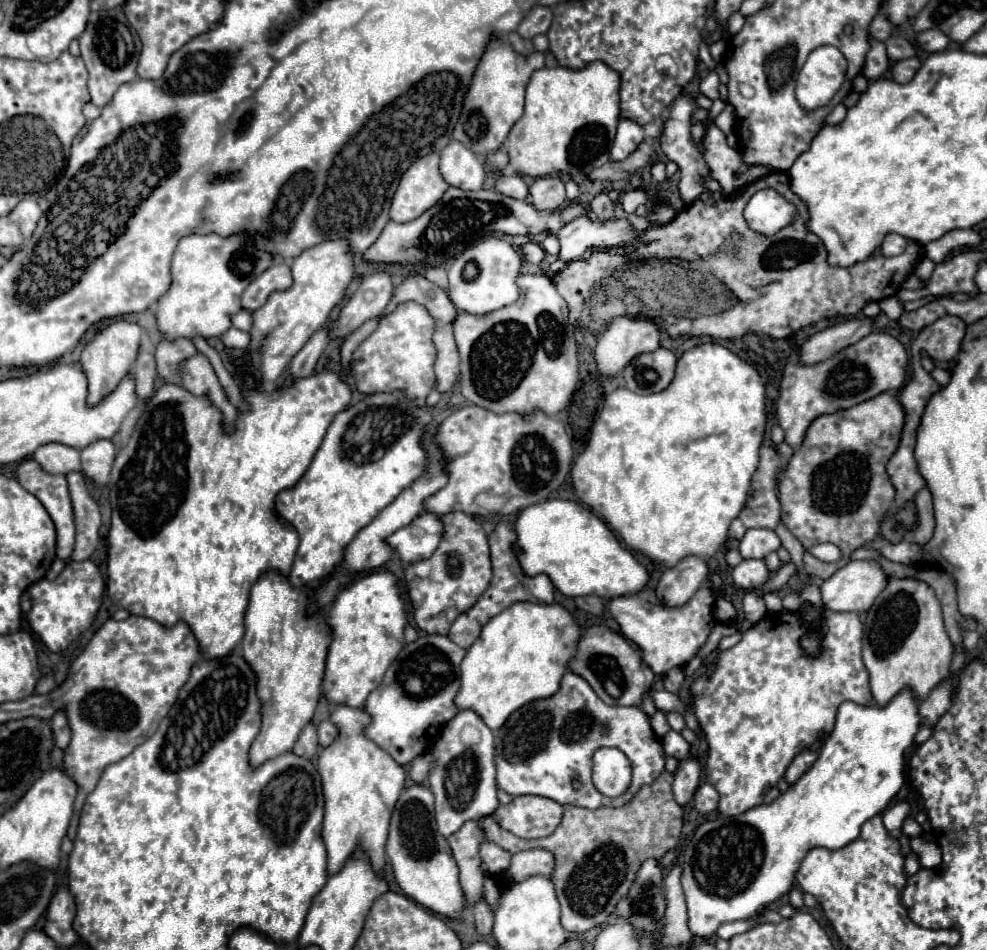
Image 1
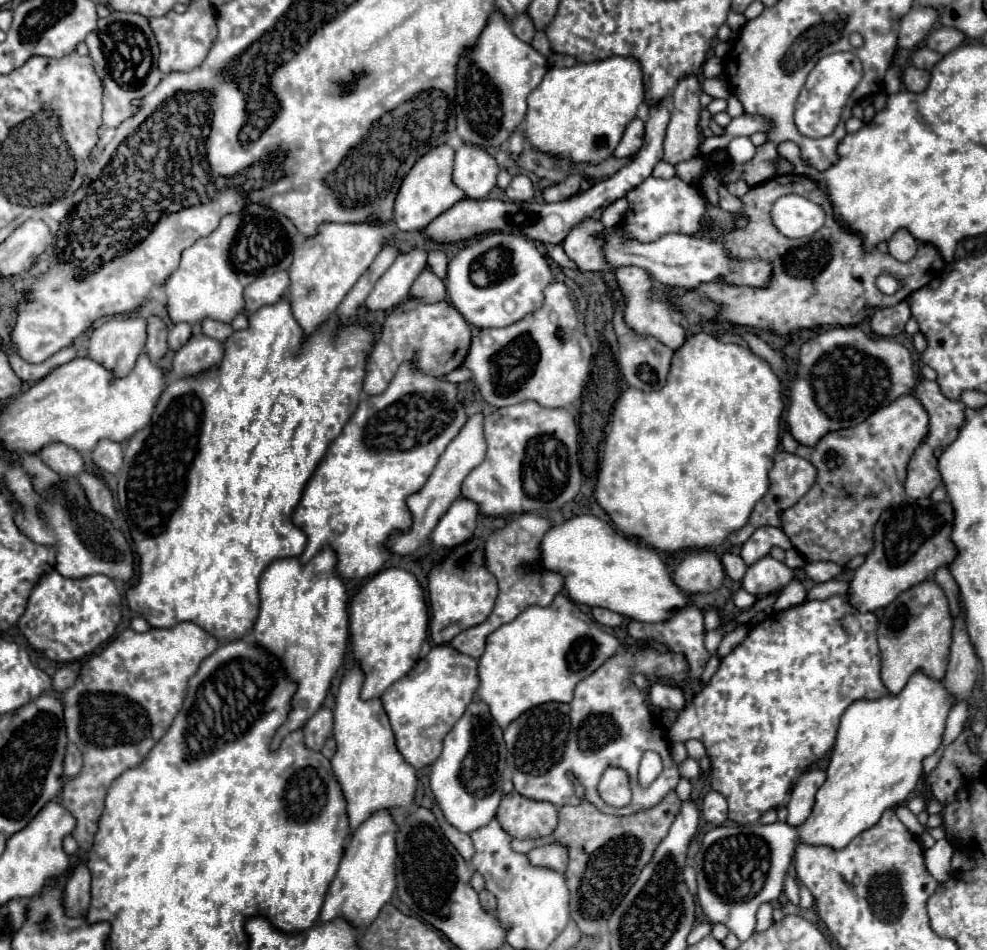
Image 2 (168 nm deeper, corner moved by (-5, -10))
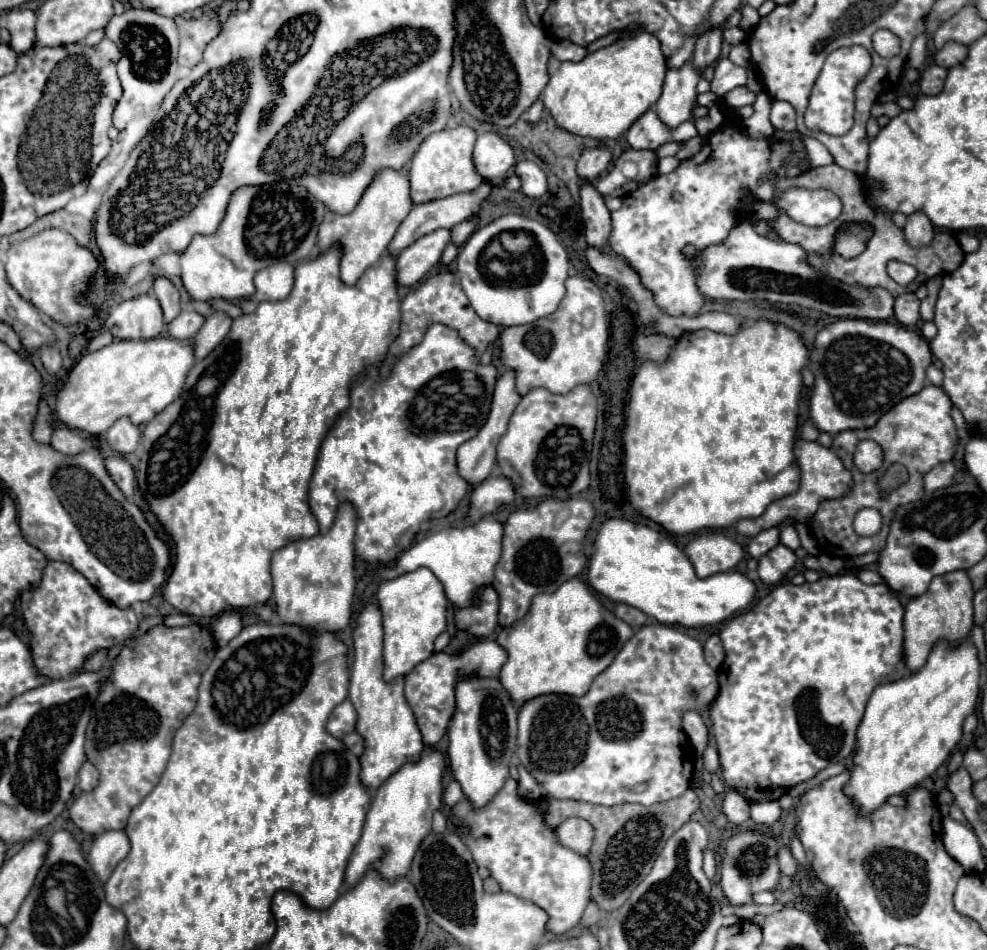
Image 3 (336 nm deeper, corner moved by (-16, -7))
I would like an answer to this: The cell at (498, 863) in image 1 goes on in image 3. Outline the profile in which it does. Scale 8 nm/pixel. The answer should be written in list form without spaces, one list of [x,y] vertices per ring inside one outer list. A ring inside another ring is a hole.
[[[508,778],[496,798],[480,810],[472,810],[466,800],[460,802],[450,810],[450,822],[464,822],[470,828],[470,834],[460,838],[470,848],[474,862],[490,870],[502,892],[528,900],[548,914],[546,932],[566,934],[580,922],[590,902],[592,866],[586,856],[556,842],[554,832],[544,826],[544,818],[536,814],[530,802],[516,794],[516,782],[512,778]]]

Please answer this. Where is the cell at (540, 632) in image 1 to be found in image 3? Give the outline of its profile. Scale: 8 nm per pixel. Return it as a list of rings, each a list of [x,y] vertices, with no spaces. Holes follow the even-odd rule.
[[[572,578],[552,594],[538,594],[532,600],[528,614],[520,622],[514,622],[498,634],[496,642],[508,652],[508,662],[502,666],[498,678],[508,690],[516,710],[520,710],[524,702],[538,698],[540,694],[584,696],[592,680],[610,666],[614,656],[620,652],[620,648],[624,646],[624,642],[628,642],[632,634],[634,630],[626,622],[610,614],[580,578]]]

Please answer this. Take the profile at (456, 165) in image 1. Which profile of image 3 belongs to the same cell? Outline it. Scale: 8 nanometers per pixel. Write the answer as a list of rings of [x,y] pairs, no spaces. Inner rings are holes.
[[[486,132],[476,138],[474,166],[484,182],[488,182],[490,186],[500,186],[504,182],[504,174],[514,164],[514,150],[502,136]]]

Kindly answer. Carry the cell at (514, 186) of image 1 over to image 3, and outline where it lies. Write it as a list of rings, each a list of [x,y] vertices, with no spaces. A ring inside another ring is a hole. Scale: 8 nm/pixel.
[[[524,160],[516,164],[516,174],[522,180],[522,192],[530,198],[540,198],[548,186],[546,186],[546,174],[538,164],[532,160]]]

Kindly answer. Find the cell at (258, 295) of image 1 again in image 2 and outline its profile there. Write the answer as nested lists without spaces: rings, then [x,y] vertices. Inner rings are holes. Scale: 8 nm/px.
[[[277,271],[271,275],[257,277],[251,285],[245,287],[245,309],[247,313],[253,309],[259,309],[261,305],[271,305],[273,301],[279,301],[289,287],[289,273]]]

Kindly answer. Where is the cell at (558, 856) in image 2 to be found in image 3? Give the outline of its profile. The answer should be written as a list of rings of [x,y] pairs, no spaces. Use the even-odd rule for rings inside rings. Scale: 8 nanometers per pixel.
[[[568,818],[560,828],[556,830],[556,838],[564,848],[576,850],[578,854],[588,854],[594,838],[592,826],[582,818]]]

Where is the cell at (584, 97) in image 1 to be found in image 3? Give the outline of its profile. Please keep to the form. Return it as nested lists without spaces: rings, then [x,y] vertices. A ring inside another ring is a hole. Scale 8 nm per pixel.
[[[638,32],[632,38],[616,40],[606,48],[586,54],[580,62],[562,62],[550,76],[542,92],[542,102],[562,130],[572,130],[572,134],[600,142],[618,140],[640,114],[656,104],[666,70],[666,58],[660,52],[656,36]]]

